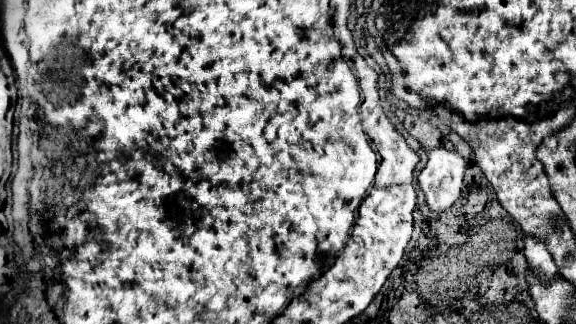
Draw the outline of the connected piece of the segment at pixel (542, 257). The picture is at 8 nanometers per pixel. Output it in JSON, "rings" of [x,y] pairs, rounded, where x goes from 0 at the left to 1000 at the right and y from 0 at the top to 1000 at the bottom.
{"rings":[[[911,728],[911,790],[915,809],[925,833],[932,833],[936,852],[946,858],[946,870],[957,870],[960,858],[970,852],[970,833],[957,796],[957,784],[950,778],[950,765],[943,759],[943,747],[936,747],[932,735]]]}

